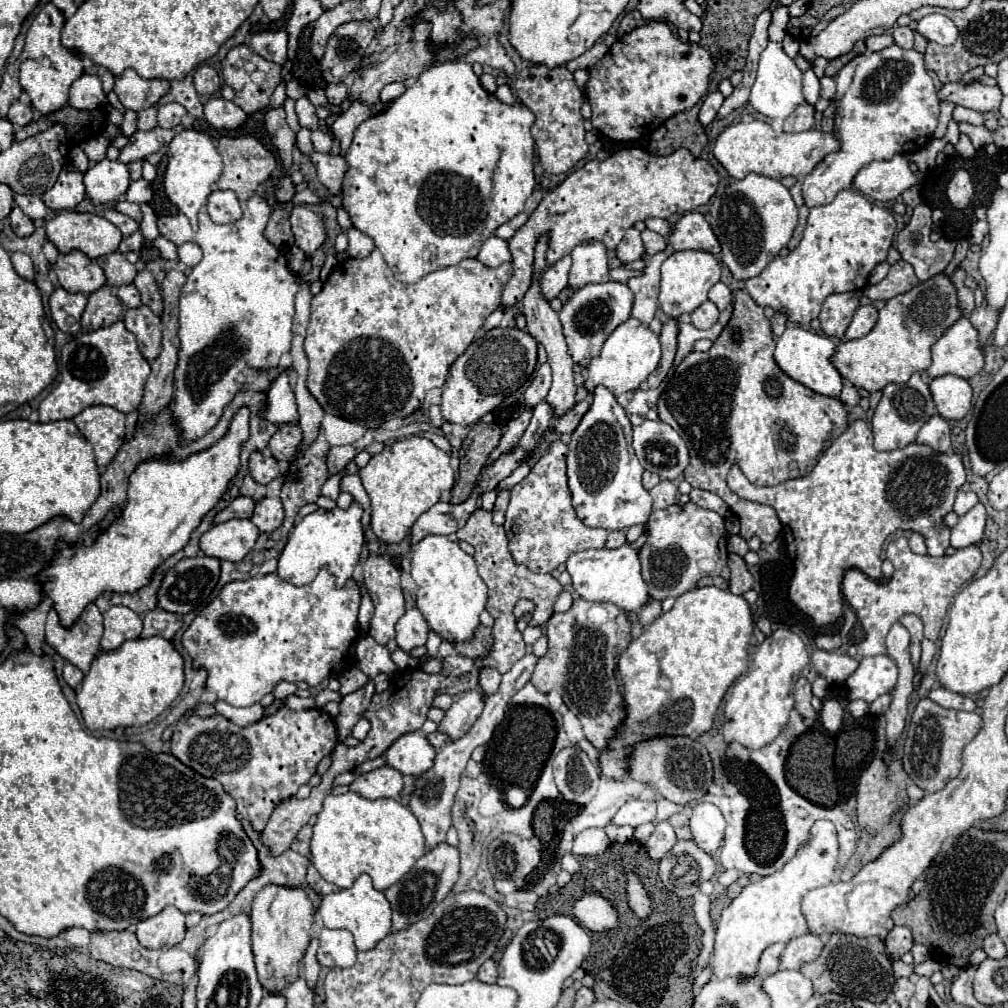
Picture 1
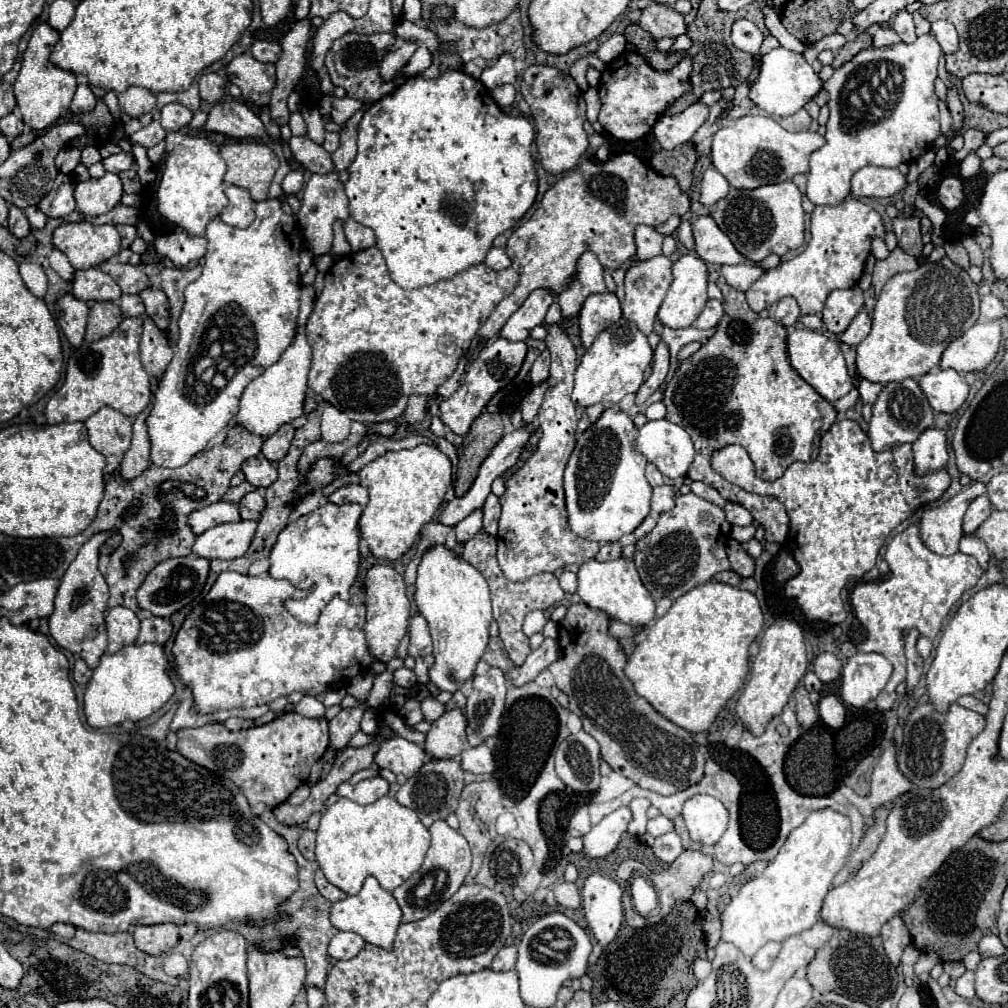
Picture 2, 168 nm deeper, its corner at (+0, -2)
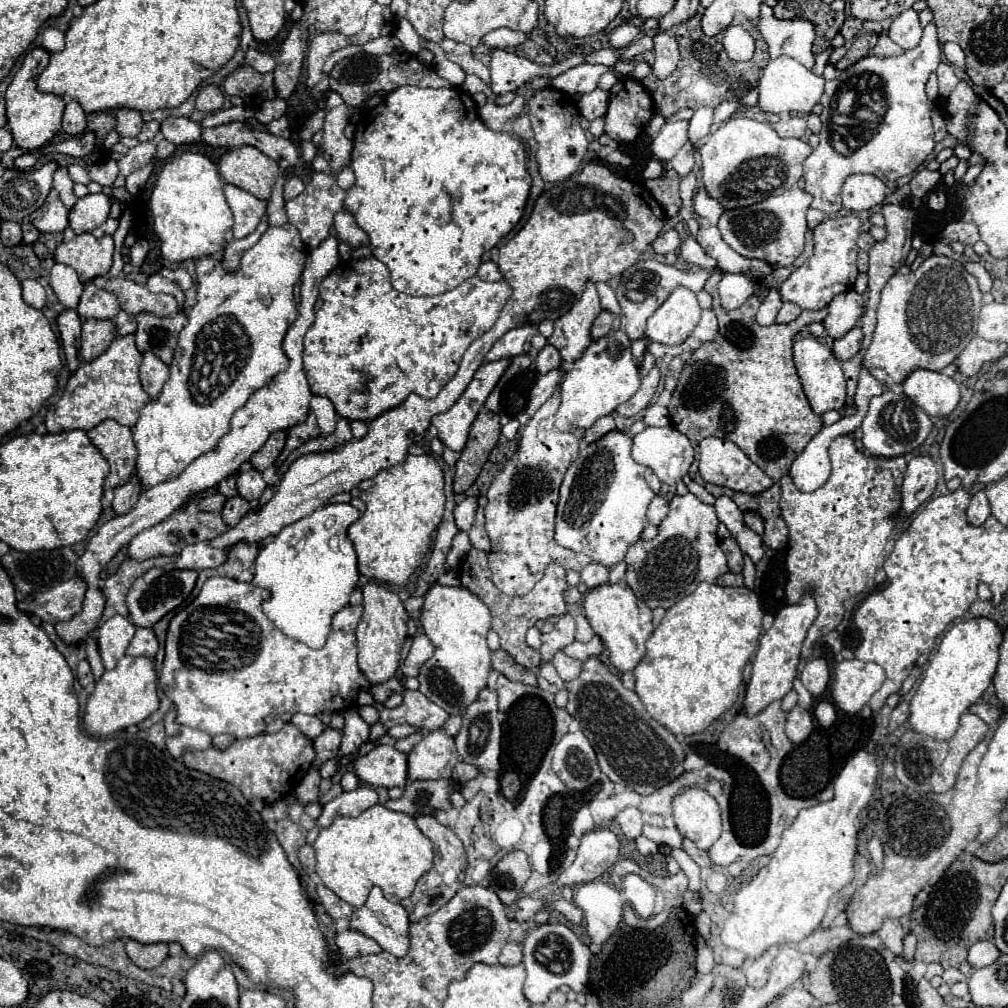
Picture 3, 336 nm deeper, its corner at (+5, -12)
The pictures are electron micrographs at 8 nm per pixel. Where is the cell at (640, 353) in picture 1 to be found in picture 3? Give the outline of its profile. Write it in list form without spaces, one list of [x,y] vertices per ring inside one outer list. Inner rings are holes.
[[[619,329],[593,341],[575,361],[561,381],[561,405],[555,413],[555,425],[561,430],[587,429],[599,417],[613,413],[621,403],[629,401],[639,389],[641,377],[631,355],[631,339]]]

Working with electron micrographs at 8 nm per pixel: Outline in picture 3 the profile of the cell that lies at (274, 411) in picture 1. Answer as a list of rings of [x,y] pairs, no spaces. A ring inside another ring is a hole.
[[[329,237],[325,239],[319,247],[311,249],[307,255],[307,263],[305,263],[305,271],[301,277],[301,301],[297,305],[297,319],[295,323],[289,327],[285,339],[283,339],[283,351],[289,359],[289,367],[283,373],[277,373],[273,379],[269,379],[261,389],[257,389],[251,399],[239,407],[239,411],[235,411],[235,415],[231,417],[231,429],[229,433],[217,443],[217,447],[205,455],[201,455],[199,459],[195,459],[177,479],[167,481],[167,483],[159,483],[155,487],[142,488],[139,493],[139,499],[135,503],[135,507],[125,513],[125,515],[115,515],[113,519],[105,521],[99,529],[97,535],[93,535],[87,543],[85,553],[77,559],[77,575],[79,579],[83,579],[87,583],[87,595],[83,599],[83,611],[79,615],[73,615],[69,621],[63,623],[55,623],[55,631],[59,635],[59,639],[65,645],[85,645],[87,651],[87,661],[91,665],[91,671],[95,675],[95,681],[103,675],[103,663],[101,663],[101,655],[99,655],[99,645],[97,639],[91,635],[101,619],[103,607],[105,607],[105,599],[103,593],[99,589],[99,573],[101,573],[101,563],[109,563],[113,559],[113,555],[125,545],[129,543],[137,533],[141,533],[143,529],[149,529],[157,523],[161,523],[163,519],[167,519],[169,515],[173,515],[175,511],[179,511],[185,501],[189,499],[189,495],[195,495],[207,487],[213,487],[215,483],[227,479],[233,471],[237,471],[237,467],[247,461],[255,451],[259,451],[263,447],[263,443],[269,439],[271,433],[279,431],[279,429],[289,429],[295,427],[299,423],[303,423],[307,419],[307,411],[309,411],[309,401],[311,401],[311,391],[307,385],[307,377],[305,377],[305,367],[303,367],[303,337],[307,333],[307,329],[313,325],[313,313],[315,313],[315,301],[319,297],[319,283],[337,267],[339,263],[339,253],[337,253],[337,239]]]

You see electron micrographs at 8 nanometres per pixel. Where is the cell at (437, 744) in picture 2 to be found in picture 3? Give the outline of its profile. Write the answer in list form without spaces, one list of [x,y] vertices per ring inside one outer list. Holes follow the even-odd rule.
[[[443,729],[423,735],[423,739],[413,747],[407,757],[409,779],[443,779],[451,777],[459,753],[455,749],[453,737]]]

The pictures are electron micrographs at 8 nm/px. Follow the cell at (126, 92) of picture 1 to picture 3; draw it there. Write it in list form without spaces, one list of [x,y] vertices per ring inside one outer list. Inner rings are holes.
[[[121,107],[115,111],[115,117],[117,117],[117,133],[119,135],[127,135],[127,137],[137,137],[141,127],[143,127],[143,119],[141,119],[141,113],[135,111],[135,109],[127,109],[127,107]]]

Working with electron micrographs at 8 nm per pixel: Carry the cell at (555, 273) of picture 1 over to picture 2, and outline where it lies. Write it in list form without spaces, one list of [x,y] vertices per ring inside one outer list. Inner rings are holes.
[[[538,289],[530,293],[524,305],[506,321],[506,325],[500,331],[500,337],[508,341],[526,341],[530,329],[544,323],[544,315],[550,305],[552,305],[552,295],[548,291]]]

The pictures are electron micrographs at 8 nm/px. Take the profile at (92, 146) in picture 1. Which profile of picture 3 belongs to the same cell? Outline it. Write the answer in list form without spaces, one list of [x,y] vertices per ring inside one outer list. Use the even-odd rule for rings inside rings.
[[[73,163],[73,165],[69,165],[67,167],[69,169],[69,177],[73,179],[73,181],[77,181],[77,183],[89,183],[89,175],[87,175],[87,169],[83,167],[83,165],[79,165],[79,163]]]

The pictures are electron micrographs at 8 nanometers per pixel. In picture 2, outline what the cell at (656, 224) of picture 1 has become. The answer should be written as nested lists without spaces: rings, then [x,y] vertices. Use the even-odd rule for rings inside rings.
[[[682,221],[678,231],[676,231],[676,237],[678,241],[686,247],[686,249],[694,249],[694,237],[692,237],[692,225],[690,221]]]

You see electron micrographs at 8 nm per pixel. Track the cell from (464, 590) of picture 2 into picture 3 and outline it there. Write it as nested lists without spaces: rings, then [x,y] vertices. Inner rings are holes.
[[[437,581],[429,585],[421,607],[421,625],[435,645],[435,655],[419,671],[419,691],[449,715],[463,715],[467,705],[487,683],[491,669],[491,651],[487,647],[487,631],[491,629],[491,613],[487,605],[467,587],[447,587]]]

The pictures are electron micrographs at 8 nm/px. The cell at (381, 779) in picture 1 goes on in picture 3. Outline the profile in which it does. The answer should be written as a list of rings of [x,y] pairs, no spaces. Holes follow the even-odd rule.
[[[361,785],[355,791],[343,791],[339,797],[331,799],[325,807],[321,817],[315,821],[319,827],[329,827],[333,817],[337,815],[349,815],[349,817],[359,817],[363,811],[373,807],[379,801],[377,791],[369,785]]]

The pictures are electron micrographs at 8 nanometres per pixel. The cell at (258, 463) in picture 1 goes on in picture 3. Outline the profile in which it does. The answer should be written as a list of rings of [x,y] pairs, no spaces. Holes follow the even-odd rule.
[[[255,469],[251,471],[243,471],[237,477],[237,493],[239,497],[247,499],[247,501],[257,501],[261,497],[261,493],[265,491],[267,483],[263,479],[263,475]]]

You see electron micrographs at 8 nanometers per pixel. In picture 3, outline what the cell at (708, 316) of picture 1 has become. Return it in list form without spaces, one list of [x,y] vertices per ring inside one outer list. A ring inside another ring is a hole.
[[[705,309],[693,331],[693,337],[701,339],[701,341],[711,341],[715,337],[715,333],[717,333],[717,317],[715,317],[713,309]]]

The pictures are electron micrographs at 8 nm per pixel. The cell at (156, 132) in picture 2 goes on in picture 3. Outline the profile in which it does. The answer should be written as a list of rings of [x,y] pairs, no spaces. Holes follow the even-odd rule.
[[[151,139],[151,141],[139,143],[137,147],[129,149],[129,153],[127,153],[119,163],[117,163],[121,175],[127,177],[131,171],[135,171],[135,169],[143,167],[145,163],[153,161],[153,157],[155,157],[155,147],[157,147],[157,143]]]

